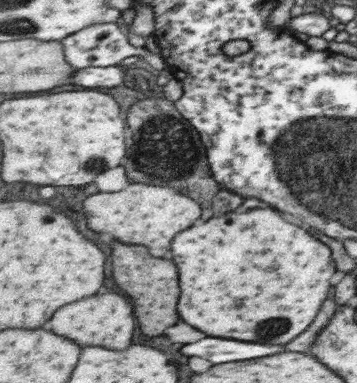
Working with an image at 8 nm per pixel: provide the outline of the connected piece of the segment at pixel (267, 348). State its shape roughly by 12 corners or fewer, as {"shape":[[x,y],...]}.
{"shape":[[202,338],[182,354],[212,364],[260,358],[284,346]]}

